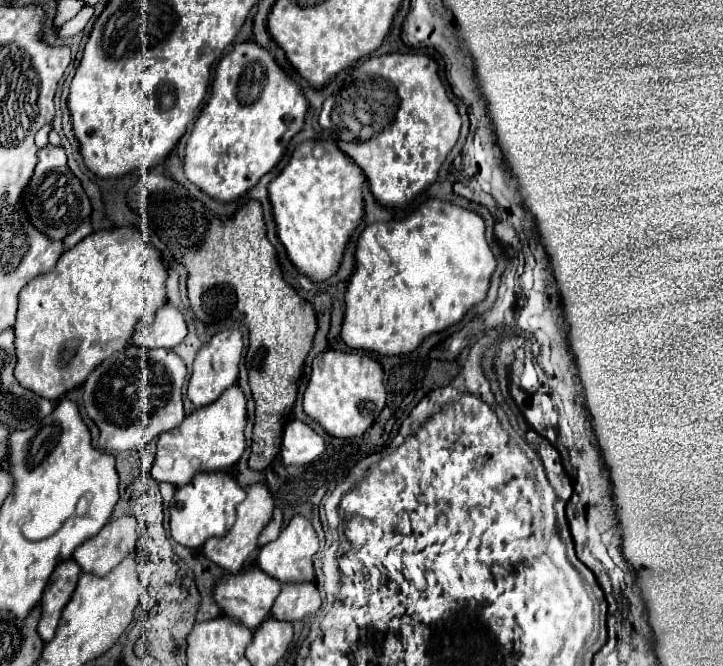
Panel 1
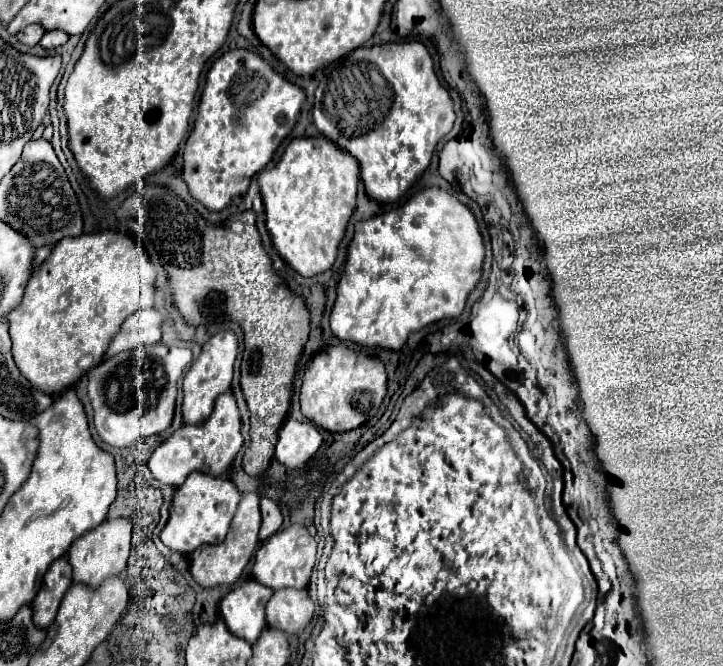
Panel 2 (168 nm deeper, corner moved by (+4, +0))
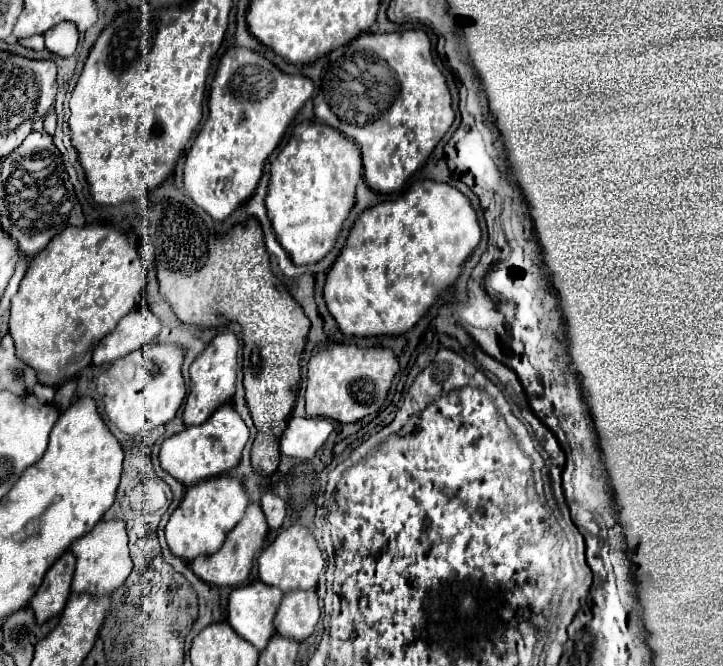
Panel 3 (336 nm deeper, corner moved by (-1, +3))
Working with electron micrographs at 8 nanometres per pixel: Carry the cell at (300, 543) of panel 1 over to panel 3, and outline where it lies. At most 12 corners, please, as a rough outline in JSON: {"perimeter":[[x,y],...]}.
{"perimeter":[[303,524],[259,556],[261,582],[283,592],[317,586],[325,560]]}

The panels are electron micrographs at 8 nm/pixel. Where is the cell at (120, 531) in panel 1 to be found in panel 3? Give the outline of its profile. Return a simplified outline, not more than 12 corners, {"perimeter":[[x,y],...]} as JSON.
{"perimeter":[[123,520],[71,546],[73,592],[105,596],[131,574]]}

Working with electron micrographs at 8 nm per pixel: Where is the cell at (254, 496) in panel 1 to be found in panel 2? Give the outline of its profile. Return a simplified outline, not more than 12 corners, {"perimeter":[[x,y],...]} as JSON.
{"perimeter":[[246,493],[220,545],[190,555],[202,587],[232,585],[258,547],[260,497]]}

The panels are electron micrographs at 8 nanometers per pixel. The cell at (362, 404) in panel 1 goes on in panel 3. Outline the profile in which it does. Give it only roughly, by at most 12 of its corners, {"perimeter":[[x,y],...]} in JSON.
{"perimeter":[[333,344],[307,364],[309,416],[357,422],[399,370],[389,348]]}

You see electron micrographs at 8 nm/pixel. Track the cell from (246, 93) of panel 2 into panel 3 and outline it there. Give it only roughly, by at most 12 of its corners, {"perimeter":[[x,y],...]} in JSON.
{"perimeter":[[249,48],[211,82],[185,192],[213,220],[249,200],[313,96]]}

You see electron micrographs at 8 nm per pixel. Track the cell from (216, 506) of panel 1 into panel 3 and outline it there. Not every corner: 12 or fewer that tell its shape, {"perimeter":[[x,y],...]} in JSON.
{"perimeter":[[233,476],[189,486],[165,526],[183,560],[215,554],[243,518]]}

